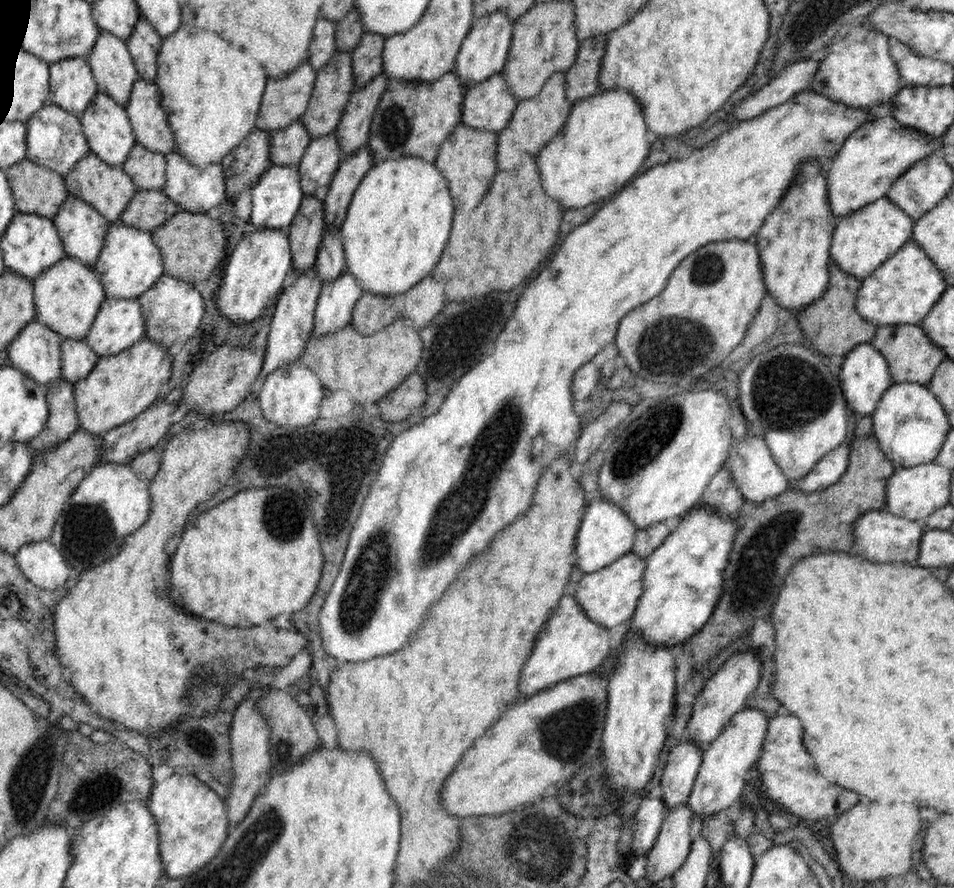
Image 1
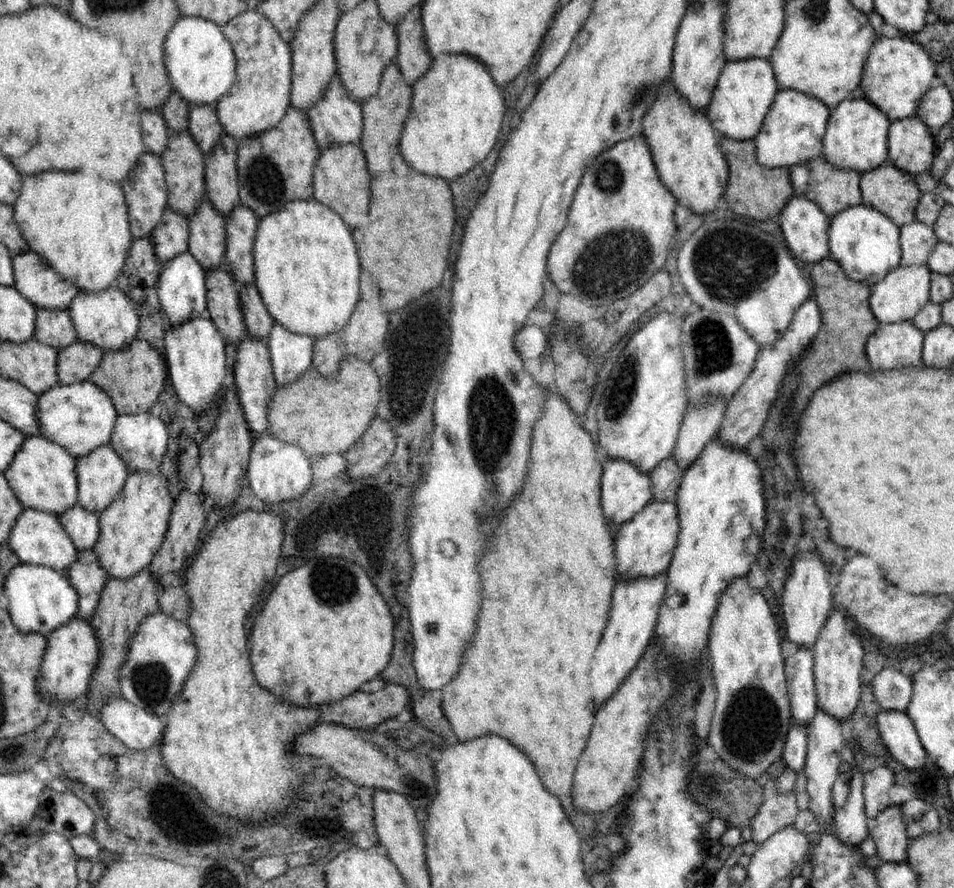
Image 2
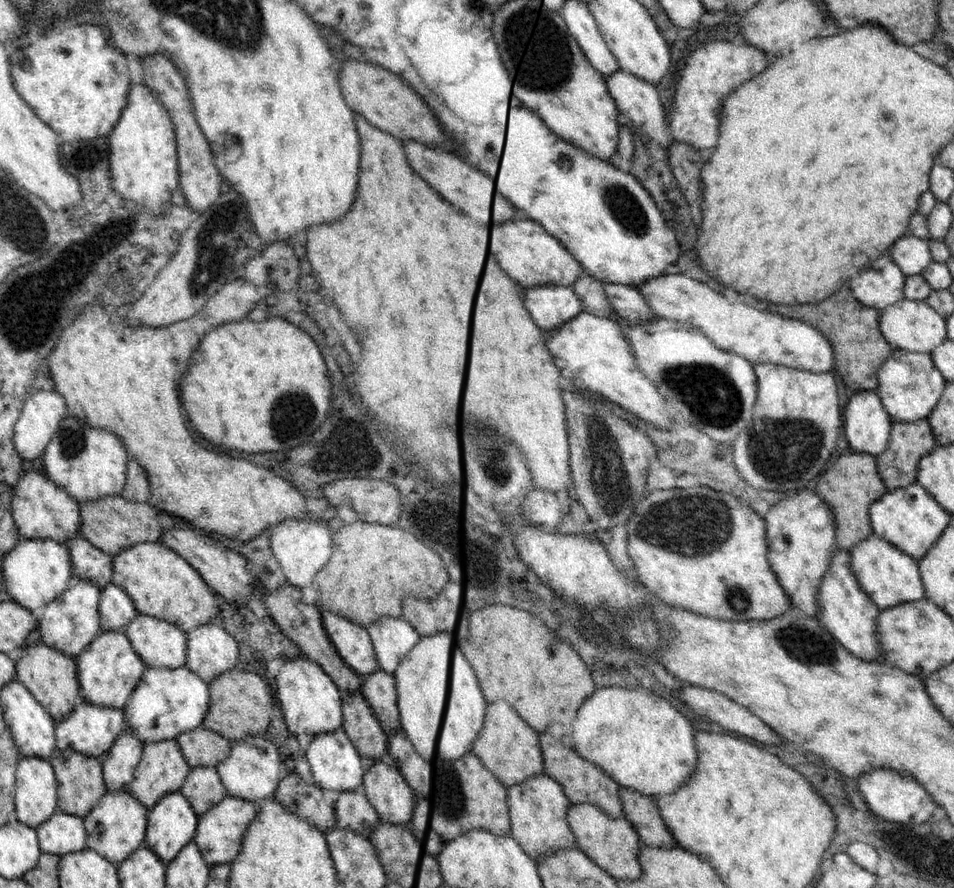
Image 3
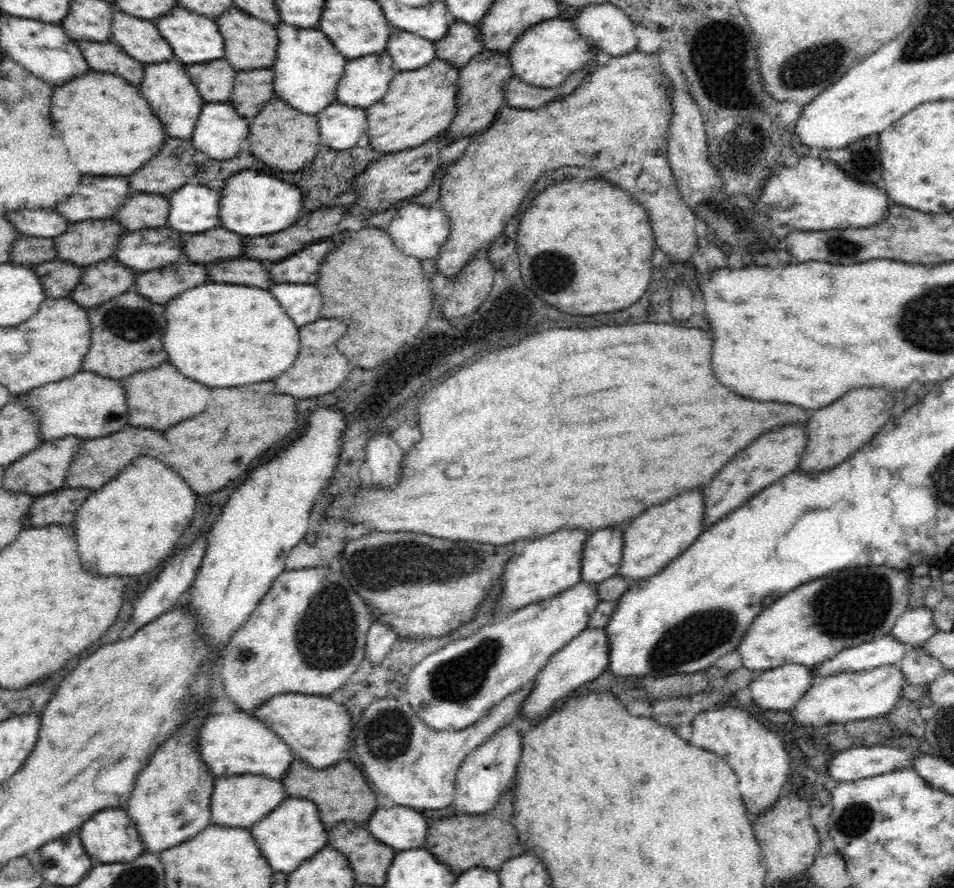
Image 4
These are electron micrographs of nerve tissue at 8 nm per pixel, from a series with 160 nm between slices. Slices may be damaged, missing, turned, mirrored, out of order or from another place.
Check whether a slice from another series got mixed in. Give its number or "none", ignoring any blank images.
none

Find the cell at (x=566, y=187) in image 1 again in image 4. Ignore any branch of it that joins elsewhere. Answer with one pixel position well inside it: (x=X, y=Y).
(x=126, y=529)

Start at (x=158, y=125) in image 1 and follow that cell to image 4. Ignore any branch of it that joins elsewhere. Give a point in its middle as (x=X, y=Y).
(x=167, y=87)

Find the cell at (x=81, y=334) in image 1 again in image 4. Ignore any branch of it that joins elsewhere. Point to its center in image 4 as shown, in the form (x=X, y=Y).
(x=356, y=25)

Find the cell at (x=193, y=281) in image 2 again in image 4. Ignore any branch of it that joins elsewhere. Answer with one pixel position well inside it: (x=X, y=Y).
(x=195, y=208)

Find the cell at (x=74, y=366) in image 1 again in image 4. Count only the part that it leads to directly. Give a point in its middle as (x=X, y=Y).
(x=410, y=51)

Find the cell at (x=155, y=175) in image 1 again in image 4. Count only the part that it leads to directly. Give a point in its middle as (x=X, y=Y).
(x=215, y=81)

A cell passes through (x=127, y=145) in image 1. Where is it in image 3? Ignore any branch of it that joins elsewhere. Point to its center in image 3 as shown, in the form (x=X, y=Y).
(x=173, y=822)

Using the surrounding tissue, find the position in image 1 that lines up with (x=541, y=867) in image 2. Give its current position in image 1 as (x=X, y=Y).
(x=352, y=853)

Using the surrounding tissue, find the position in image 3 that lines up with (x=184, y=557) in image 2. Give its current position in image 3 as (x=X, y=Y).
(x=175, y=515)

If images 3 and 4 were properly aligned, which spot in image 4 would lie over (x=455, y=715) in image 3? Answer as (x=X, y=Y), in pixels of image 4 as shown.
(x=218, y=358)

